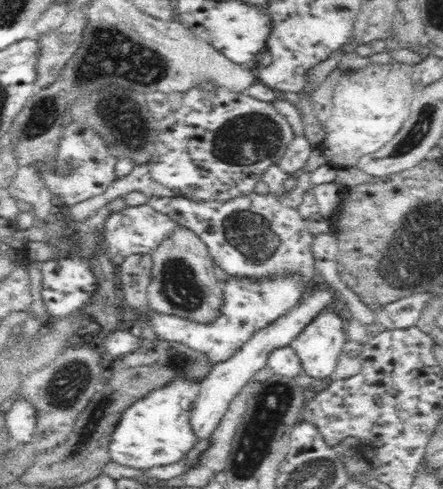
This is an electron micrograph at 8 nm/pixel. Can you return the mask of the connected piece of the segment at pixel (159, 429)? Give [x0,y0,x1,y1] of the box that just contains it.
[106,377,200,470]

